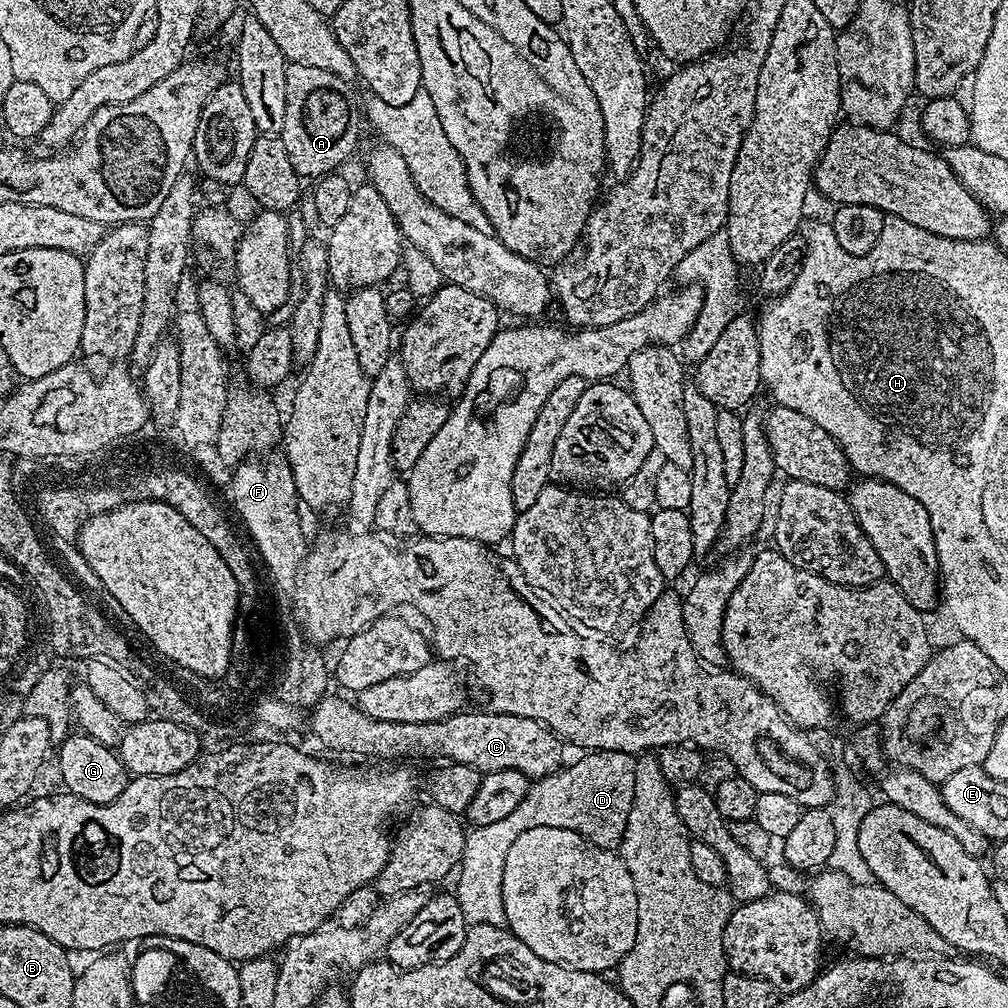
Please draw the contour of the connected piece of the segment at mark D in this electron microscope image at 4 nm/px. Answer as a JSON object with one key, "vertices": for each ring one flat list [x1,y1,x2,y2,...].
{"vertices":[[592,750,585,756,588,757,586,757,585,760,578,761,573,768,564,766,561,767,559,772,552,773,551,776,539,777,539,779,529,787,526,798,522,802,522,806,518,806,518,810,514,810,514,814,510,814,507,818,501,818,498,822,490,822,490,826,486,826,485,828,473,827,471,831,467,833,464,841,464,859,461,860,458,865,458,875,455,877,455,880,457,879,456,889,454,889,454,895,456,899,460,901,460,905,462,906,462,914,464,915,465,921,471,922,472,924,493,924,499,928,505,927,507,916,506,906,504,905,504,899,502,898,502,878,504,877,503,860,506,858,506,854,510,854,510,846,515,842,515,839,526,830,534,830,539,826,539,824,542,826,558,826,562,830,574,830,575,832,581,832,581,834,588,837,593,844,597,844,600,848,610,848,613,850,619,849,620,839,624,836,628,815,630,814,632,803,635,798,634,784,636,782,636,760,631,752,602,752,599,750]]}

